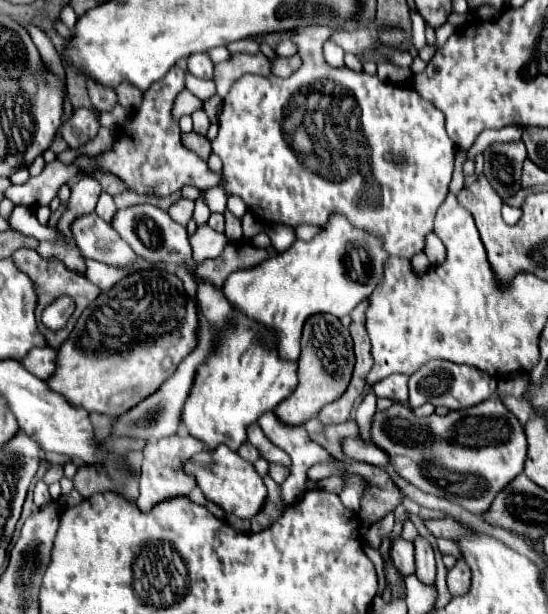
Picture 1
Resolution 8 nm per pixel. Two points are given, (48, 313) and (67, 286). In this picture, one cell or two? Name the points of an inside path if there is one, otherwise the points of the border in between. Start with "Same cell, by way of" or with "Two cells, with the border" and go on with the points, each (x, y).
Two cells, with the border (43, 312), (47, 306), (50, 306), (60, 297), (71, 297), (75, 303), (73, 315), (69, 318), (67, 325), (63, 326), (60, 330), (50, 329)

